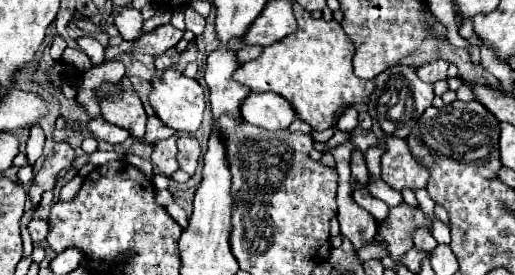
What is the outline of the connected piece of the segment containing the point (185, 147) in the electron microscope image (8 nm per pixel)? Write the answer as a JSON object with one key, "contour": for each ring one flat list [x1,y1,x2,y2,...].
{"contour":[[180,136,178,138,178,156,176,158,178,158,180,168,192,176,196,166,198,166,198,158,200,158,200,146,198,146,196,138]]}

